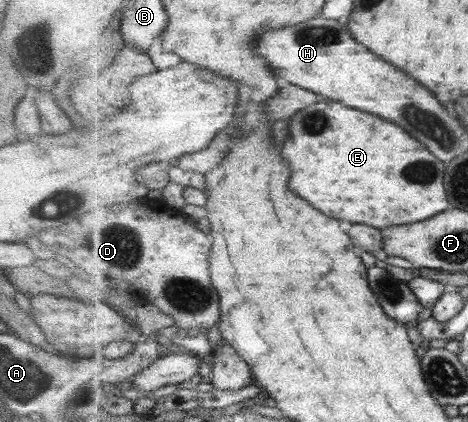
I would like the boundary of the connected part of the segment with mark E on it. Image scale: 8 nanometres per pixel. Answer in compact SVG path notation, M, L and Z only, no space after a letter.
M324 98L292 115L290 135L282 147L283 157L293 169L293 191L305 197L311 205L317 205L329 217L365 223L383 229L389 226L405 225L425 221L447 211L451 202L447 199L447 188L443 183L447 164L424 143L421 143L403 127L391 123L377 114L367 113L341 102Z

